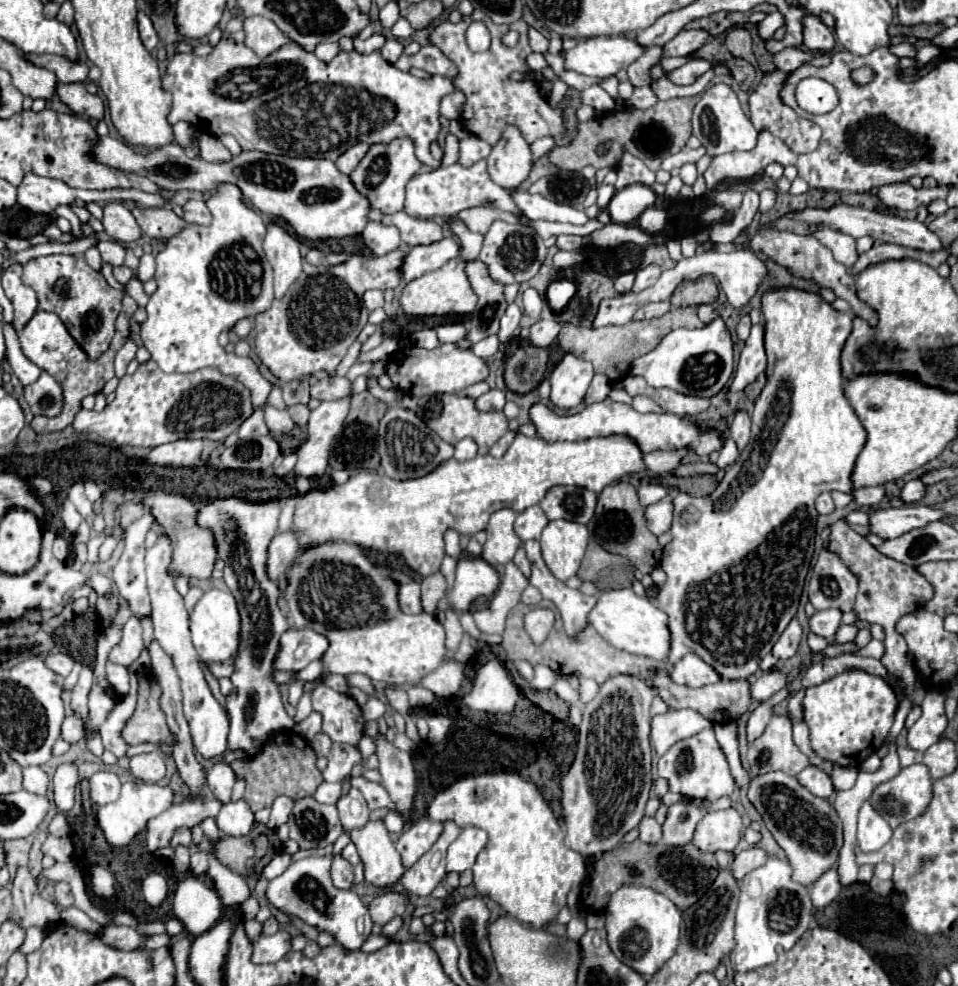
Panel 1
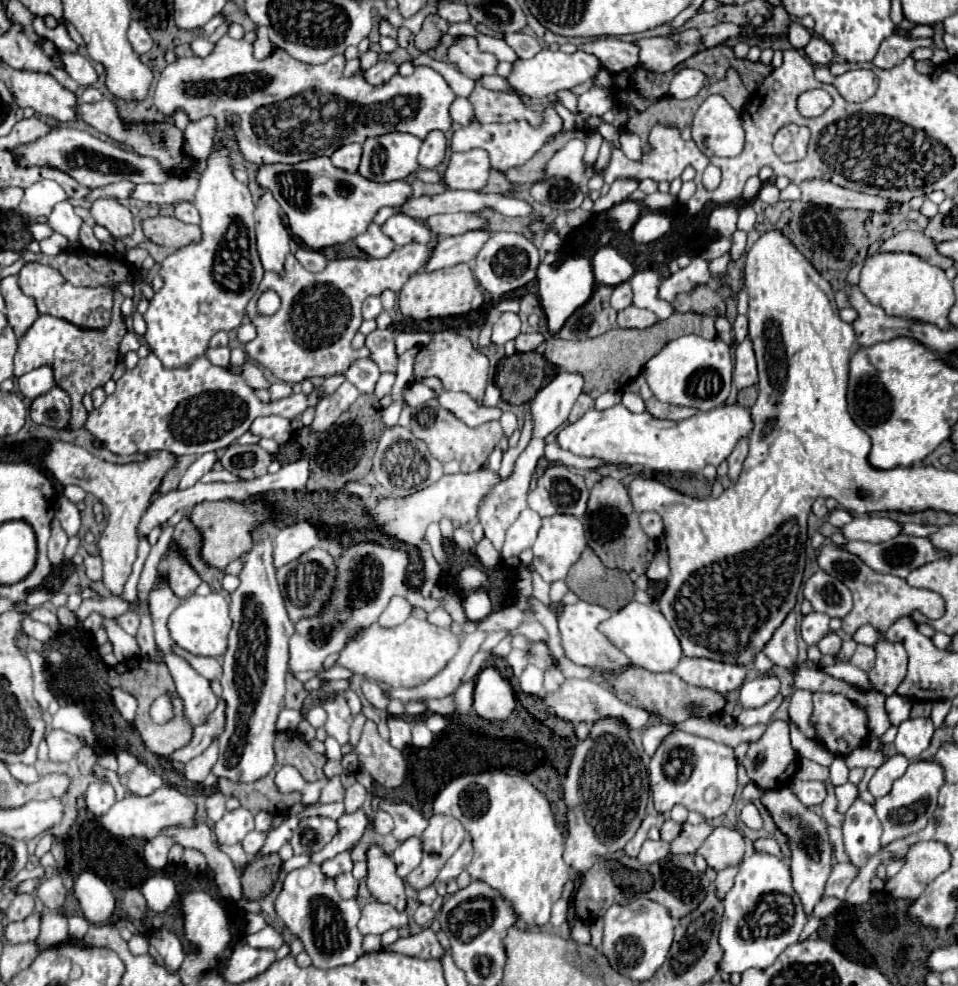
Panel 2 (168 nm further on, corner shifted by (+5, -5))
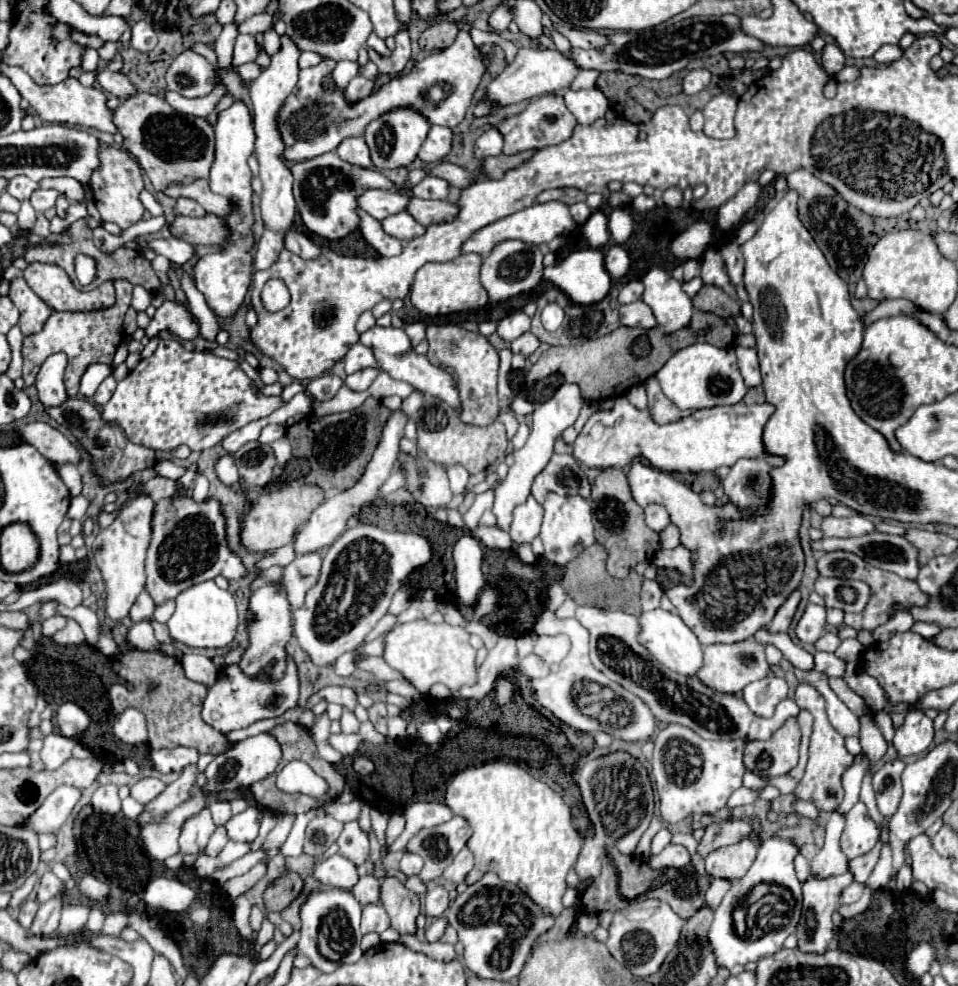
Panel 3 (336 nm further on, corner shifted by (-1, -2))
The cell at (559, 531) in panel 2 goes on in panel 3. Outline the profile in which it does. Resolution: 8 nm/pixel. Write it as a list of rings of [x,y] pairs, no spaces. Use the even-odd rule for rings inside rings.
[[[547,493],[543,501],[545,519],[541,525],[541,541],[545,545],[545,559],[555,565],[567,565],[571,559],[575,559],[583,549],[591,547],[595,543],[593,533],[593,511],[587,499],[581,495],[557,495]]]

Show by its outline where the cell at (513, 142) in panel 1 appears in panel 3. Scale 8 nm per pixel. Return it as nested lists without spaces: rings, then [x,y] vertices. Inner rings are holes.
[[[549,93],[549,95],[543,95],[535,101],[531,101],[523,113],[501,121],[497,125],[497,129],[505,137],[505,149],[503,151],[505,153],[519,153],[519,151],[527,151],[527,149],[541,149],[547,145],[561,143],[561,141],[571,137],[575,125],[577,125],[577,121],[575,121],[573,113],[565,107],[563,95]]]

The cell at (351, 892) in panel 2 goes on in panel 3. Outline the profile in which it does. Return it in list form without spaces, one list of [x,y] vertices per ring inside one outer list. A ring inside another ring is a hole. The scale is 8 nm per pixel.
[[[365,875],[351,889],[351,893],[353,893],[353,897],[361,905],[369,905],[369,903],[377,903],[379,901],[379,887],[381,887],[381,881],[379,879],[375,879],[373,875]]]

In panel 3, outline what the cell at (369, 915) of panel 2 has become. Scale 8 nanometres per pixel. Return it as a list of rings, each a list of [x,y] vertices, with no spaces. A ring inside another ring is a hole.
[[[365,905],[361,917],[361,933],[383,933],[389,927],[389,917],[383,905]]]

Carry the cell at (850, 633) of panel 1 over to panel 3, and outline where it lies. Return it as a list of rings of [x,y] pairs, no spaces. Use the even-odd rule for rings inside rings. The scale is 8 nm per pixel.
[[[825,633],[823,637],[819,637],[819,641],[815,643],[815,649],[817,651],[829,651],[829,653],[835,653],[835,649],[839,647],[839,637],[835,633]]]

